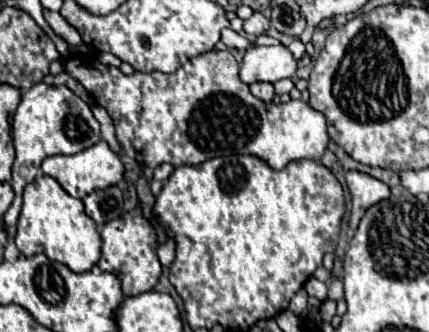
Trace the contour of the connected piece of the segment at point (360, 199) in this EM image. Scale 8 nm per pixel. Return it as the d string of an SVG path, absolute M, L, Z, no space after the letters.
M347 171L345 175L347 179L347 187L351 193L351 217L349 217L349 225L351 229L357 227L357 223L361 221L361 217L365 215L365 211L373 205L377 205L379 201L385 201L391 197L391 191L385 183L365 175L365 173L357 173L357 171Z

